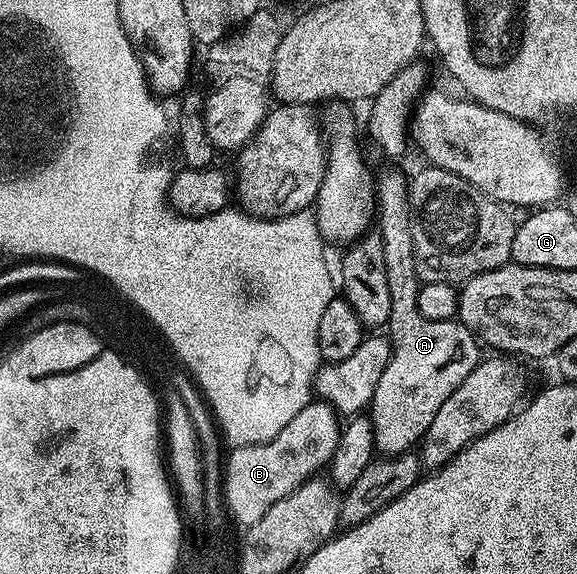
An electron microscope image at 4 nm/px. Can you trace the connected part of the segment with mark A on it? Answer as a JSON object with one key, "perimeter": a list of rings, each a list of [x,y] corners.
{"perimeter":[[[391,169],[383,181],[374,182],[373,188],[377,225],[385,247],[385,275],[389,278],[391,306],[385,333],[391,342],[391,358],[385,371],[381,371],[381,379],[377,379],[369,416],[375,428],[376,450],[383,455],[394,455],[414,450],[422,442],[441,403],[465,383],[465,375],[479,365],[481,352],[476,334],[458,320],[425,319],[417,307],[421,282],[413,255],[413,210],[408,178]]]}

